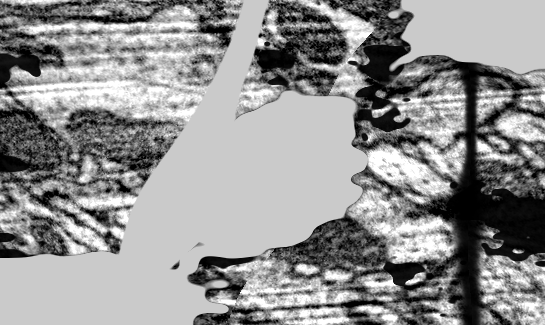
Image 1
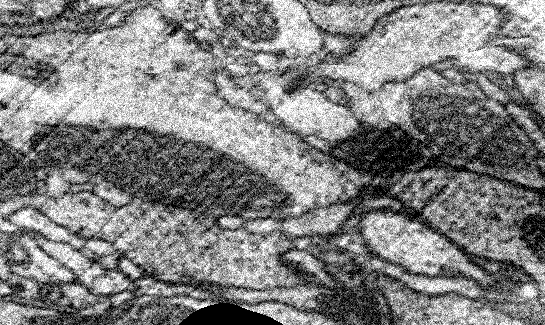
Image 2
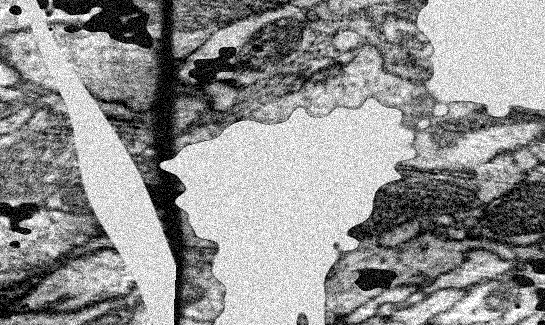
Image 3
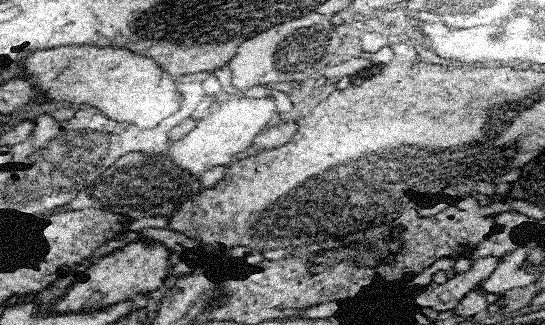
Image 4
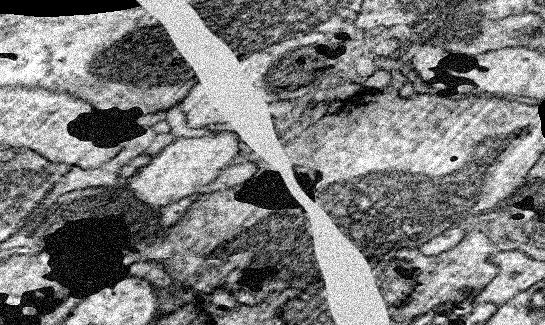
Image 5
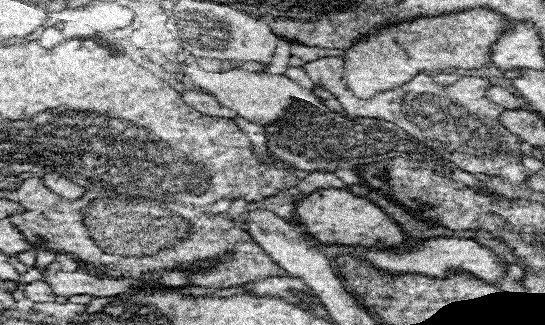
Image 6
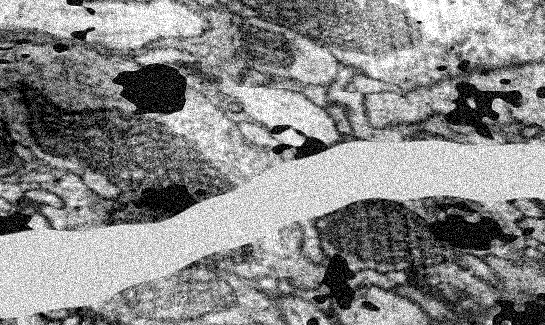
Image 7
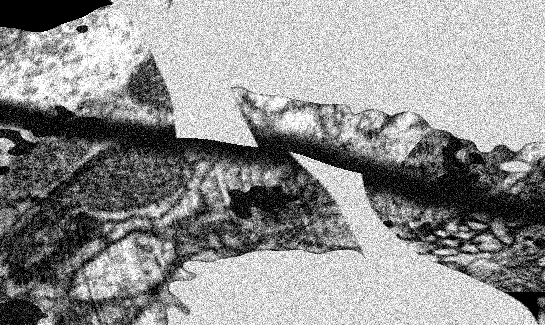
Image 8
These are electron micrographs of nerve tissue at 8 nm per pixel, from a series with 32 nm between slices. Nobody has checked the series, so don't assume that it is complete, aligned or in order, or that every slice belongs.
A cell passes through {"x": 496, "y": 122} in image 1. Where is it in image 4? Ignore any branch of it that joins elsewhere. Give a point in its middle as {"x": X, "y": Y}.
{"x": 4, "y": 97}

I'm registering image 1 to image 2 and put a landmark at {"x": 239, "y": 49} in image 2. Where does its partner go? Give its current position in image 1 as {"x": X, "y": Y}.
{"x": 299, "y": 65}

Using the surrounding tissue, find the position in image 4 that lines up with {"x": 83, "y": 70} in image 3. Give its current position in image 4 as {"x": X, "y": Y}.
{"x": 98, "y": 90}

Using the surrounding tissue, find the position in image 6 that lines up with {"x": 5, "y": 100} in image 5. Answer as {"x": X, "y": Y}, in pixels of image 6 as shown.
{"x": 443, "y": 25}

